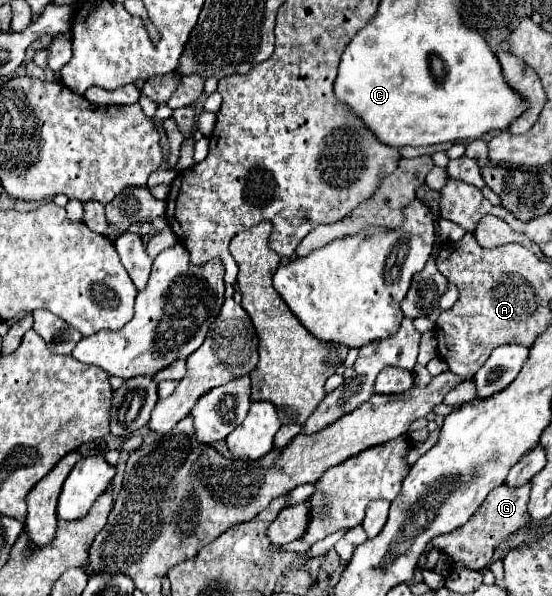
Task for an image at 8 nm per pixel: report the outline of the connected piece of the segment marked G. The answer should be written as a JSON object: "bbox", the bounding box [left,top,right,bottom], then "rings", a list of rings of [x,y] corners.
{"bbox":[431,482,531,570],"rings":[[[525,482],[525,486],[521,486],[521,488],[513,488],[507,484],[495,488],[493,492],[489,492],[489,496],[485,498],[485,502],[479,506],[479,510],[475,512],[475,516],[469,522],[455,528],[453,532],[447,532],[447,534],[433,538],[431,544],[439,552],[445,552],[451,564],[463,564],[469,570],[487,568],[491,564],[493,548],[501,540],[501,536],[513,534],[515,530],[529,524],[529,518],[527,518],[529,492],[531,492],[531,482]]]}

